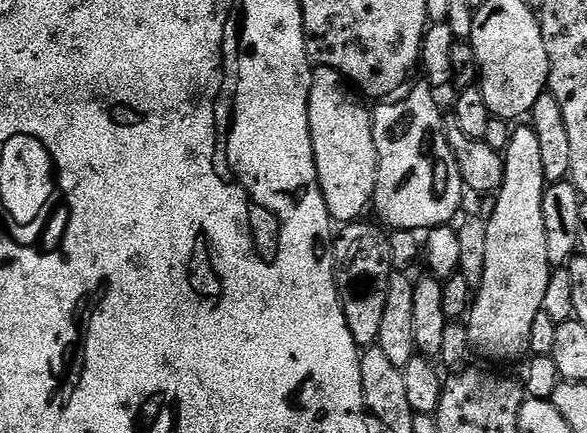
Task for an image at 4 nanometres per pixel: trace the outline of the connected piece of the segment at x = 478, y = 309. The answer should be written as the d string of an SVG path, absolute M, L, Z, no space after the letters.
M515 126L510 133L508 149L504 152L504 177L496 192L498 200L494 212L488 215L488 257L484 257L484 277L476 289L468 312L470 342L473 350L490 359L514 359L527 354L532 337L532 321L542 312L544 292L552 274L548 257L548 241L544 237L544 213L542 198L548 184L544 173L544 160L540 158L540 141L536 141L534 128Z

